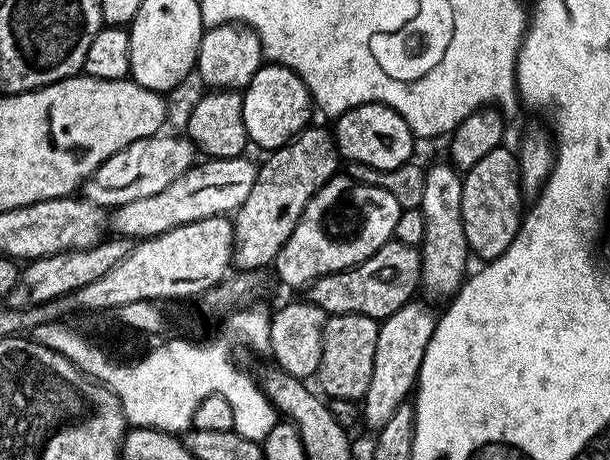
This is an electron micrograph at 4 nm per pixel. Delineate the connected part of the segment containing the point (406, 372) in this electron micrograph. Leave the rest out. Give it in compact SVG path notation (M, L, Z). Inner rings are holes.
M416 302L402 305L402 309L380 323L378 349L374 349L374 373L370 373L370 389L366 389L362 400L362 419L372 426L369 428L378 429L386 425L386 421L390 421L390 417L394 417L394 413L398 413L400 406L409 402L415 392L424 354L438 318L437 312L432 312L424 303Z

